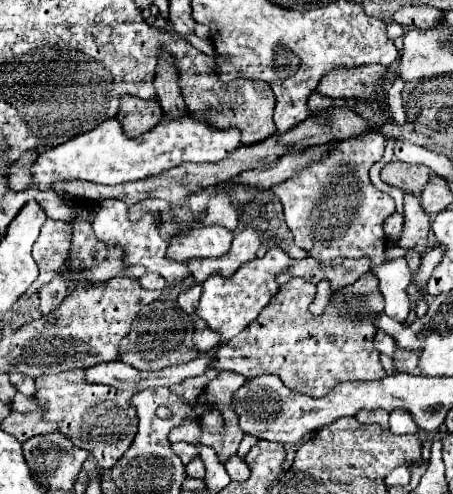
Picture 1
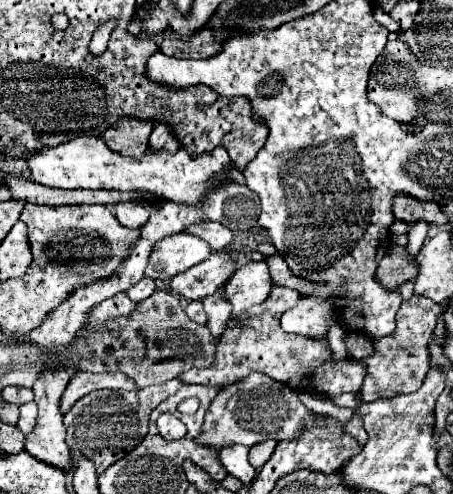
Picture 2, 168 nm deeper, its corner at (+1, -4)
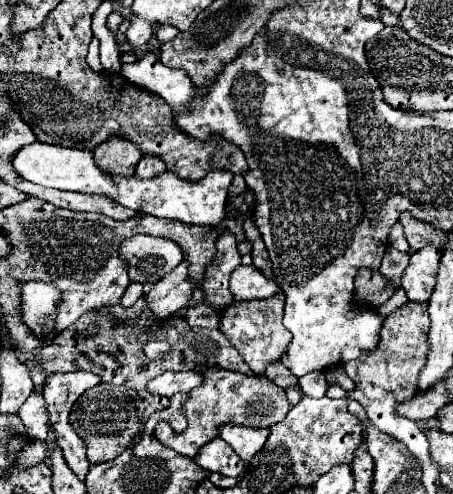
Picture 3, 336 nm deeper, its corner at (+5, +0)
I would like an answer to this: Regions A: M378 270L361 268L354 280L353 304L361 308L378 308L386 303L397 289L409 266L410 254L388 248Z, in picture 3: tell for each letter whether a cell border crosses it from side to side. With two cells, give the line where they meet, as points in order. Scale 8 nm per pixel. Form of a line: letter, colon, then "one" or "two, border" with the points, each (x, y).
A: two, border (377, 270), (387, 280), (395, 290)

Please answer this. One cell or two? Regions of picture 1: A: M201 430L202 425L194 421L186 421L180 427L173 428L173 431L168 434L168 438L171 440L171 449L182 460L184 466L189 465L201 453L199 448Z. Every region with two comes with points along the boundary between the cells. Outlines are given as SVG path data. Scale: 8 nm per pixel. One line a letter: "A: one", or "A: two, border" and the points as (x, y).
A: two, border (171, 442), (187, 441), (198, 445)

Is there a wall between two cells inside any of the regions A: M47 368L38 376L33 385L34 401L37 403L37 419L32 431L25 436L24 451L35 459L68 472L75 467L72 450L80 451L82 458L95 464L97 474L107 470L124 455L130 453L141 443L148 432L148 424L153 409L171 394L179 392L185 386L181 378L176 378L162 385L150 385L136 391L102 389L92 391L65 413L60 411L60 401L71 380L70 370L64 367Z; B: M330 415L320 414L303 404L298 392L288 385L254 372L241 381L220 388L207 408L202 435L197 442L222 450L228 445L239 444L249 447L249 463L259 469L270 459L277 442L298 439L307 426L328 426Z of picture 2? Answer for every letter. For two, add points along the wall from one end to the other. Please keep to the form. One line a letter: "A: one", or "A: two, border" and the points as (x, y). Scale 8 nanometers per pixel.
A: two, border (64, 413), (62, 415), (62, 423), (65, 428), (65, 441), (72, 449)
B: two, border (276, 442), (273, 439), (263, 440), (250, 448)

